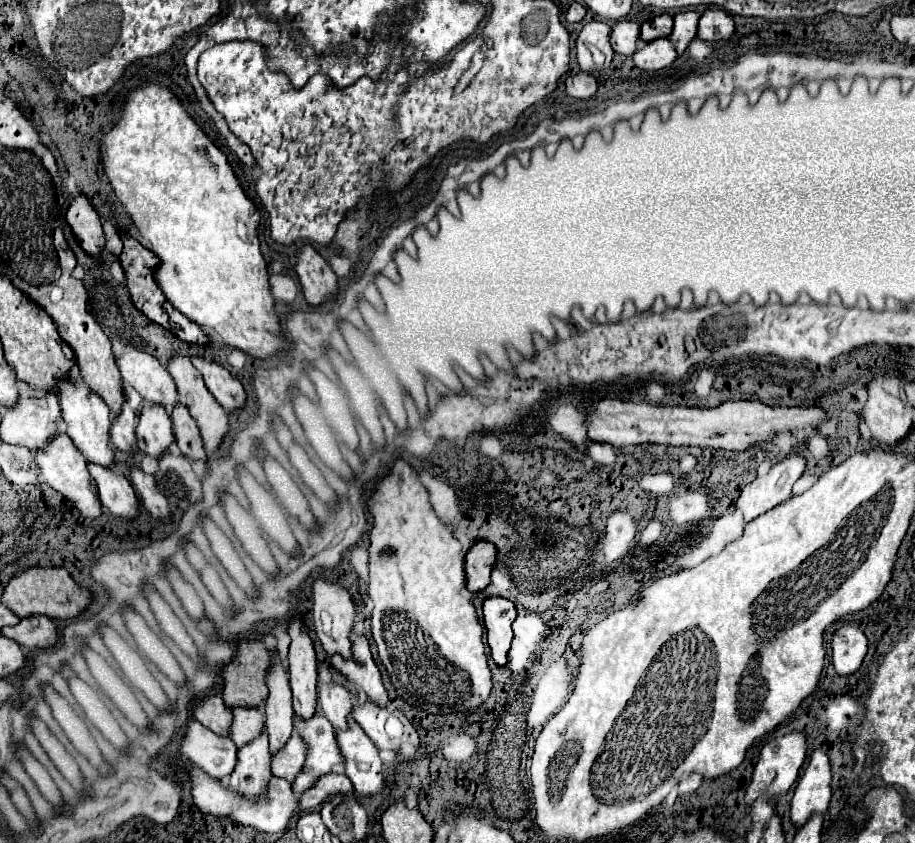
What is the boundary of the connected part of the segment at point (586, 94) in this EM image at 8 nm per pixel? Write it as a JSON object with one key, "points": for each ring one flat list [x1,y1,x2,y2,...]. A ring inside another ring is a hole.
{"points":[[578,72,574,76,566,78,566,94,574,96,574,98,590,98,596,92,598,84,594,80,592,74,584,74]]}

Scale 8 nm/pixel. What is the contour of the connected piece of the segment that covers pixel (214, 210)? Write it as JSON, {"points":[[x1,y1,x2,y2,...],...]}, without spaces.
{"points":[[144,82,142,86,136,86,132,92,128,92,124,104,122,104,122,112,120,112,120,120,104,134,102,144,100,144,100,158,102,158,102,168,106,178,110,180,110,186,116,194,116,198,122,202,124,210,130,214,136,230,140,232,142,238,146,238,150,242,150,250,160,258,158,268,154,268,154,280,158,282,158,286,162,288,164,296,174,304,174,308,178,308,186,318,190,318,192,322,212,328,216,330,222,340,228,346,240,348,244,352,248,352,250,356,256,358,266,358,272,356,280,350,286,348,284,340,282,340,282,332,280,332,280,318,274,310,274,298,270,296,270,284,268,284,268,270,266,270,266,260,260,254,260,244,258,244,258,224,260,224,260,212,256,210,254,202,244,194,228,158,224,156,224,152,210,140,210,136,196,124,196,120,186,112,186,108,182,106,182,102,176,98,176,94,160,84,154,82]]}

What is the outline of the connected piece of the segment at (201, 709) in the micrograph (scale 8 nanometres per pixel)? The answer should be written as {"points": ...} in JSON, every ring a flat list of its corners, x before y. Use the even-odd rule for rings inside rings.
{"points":[[220,694,208,696,202,704,198,704,194,710,194,718,206,728,210,728,212,732,220,736,230,736,230,726,234,716,232,716,232,708,224,704]]}

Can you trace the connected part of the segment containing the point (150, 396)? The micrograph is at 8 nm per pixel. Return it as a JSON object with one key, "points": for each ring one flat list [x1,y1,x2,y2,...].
{"points":[[128,344,120,354,114,354,114,358,124,382,138,390,148,402,158,402,164,404,168,412,172,410,178,402,176,384,154,356]]}

